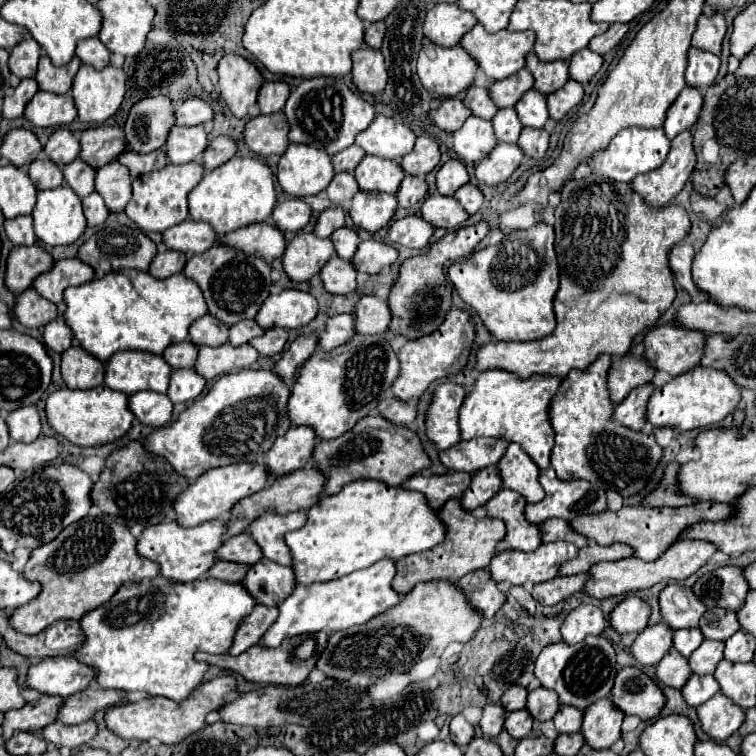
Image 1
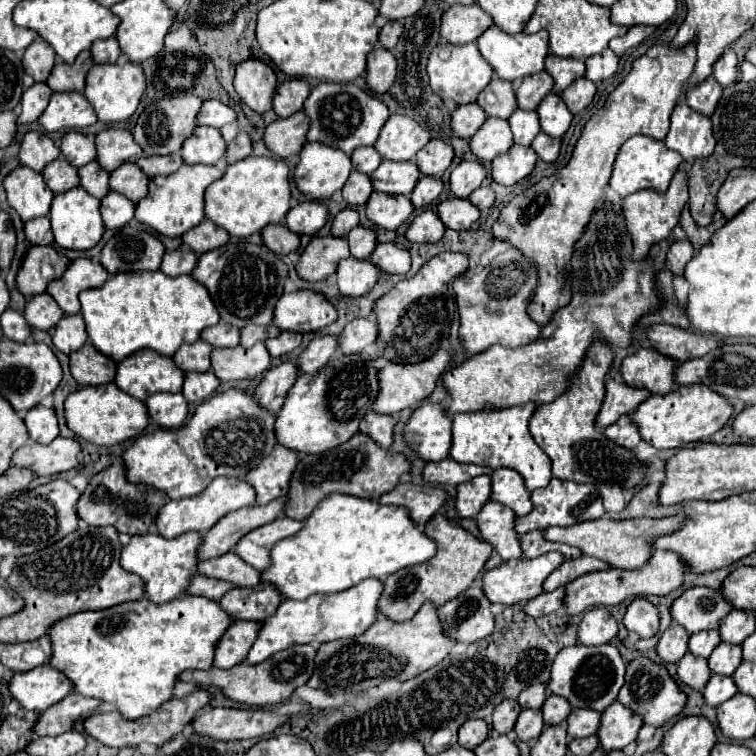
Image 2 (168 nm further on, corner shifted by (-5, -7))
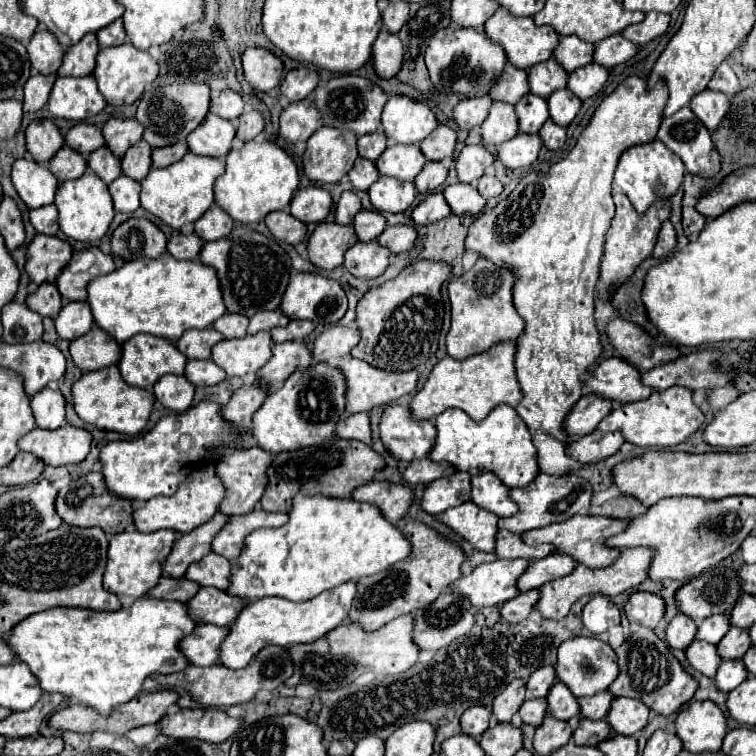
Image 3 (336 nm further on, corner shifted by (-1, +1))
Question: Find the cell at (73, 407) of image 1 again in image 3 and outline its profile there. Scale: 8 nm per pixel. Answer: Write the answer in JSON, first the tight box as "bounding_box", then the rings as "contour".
{"bounding_box":[73,367,155,435],"contour":[[[105,367],[99,371],[85,373],[73,385],[73,397],[75,397],[75,411],[85,423],[97,425],[107,431],[117,431],[123,435],[141,433],[149,421],[155,403],[153,393],[127,385],[117,367]]]}

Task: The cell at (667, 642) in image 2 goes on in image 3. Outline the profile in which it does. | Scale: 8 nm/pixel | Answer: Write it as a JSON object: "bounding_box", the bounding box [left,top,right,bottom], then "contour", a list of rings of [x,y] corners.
{"bounding_box":[665,613,697,649],"contour":[[[679,613],[669,623],[669,627],[667,627],[665,633],[667,633],[667,641],[669,641],[671,647],[675,647],[675,649],[687,649],[691,645],[691,641],[695,639],[697,623],[691,617]]]}

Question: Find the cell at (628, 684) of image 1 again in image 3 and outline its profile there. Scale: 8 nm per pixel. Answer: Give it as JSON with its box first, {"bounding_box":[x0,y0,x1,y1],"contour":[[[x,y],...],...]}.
{"bounding_box":[609,627,697,715],"contour":[[[639,627],[633,635],[629,635],[623,645],[615,651],[619,663],[619,677],[611,683],[609,691],[617,697],[637,697],[641,699],[651,711],[659,715],[677,713],[681,705],[693,699],[697,691],[697,679],[691,677],[681,663],[671,653],[669,645],[659,639],[649,627]]]}

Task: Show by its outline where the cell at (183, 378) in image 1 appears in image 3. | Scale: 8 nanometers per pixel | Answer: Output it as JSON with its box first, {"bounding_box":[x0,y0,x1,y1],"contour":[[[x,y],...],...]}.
{"bounding_box":[185,359,227,387],"contour":[[[211,359],[207,361],[189,361],[185,369],[185,377],[195,385],[195,387],[205,387],[205,385],[217,385],[221,383],[227,375],[219,365],[215,365]]]}

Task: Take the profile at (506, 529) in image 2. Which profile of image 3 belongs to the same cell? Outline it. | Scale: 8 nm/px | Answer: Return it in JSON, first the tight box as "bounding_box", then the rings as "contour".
{"bounding_box":[439,501,499,551],"contour":[[[471,501],[447,509],[439,515],[449,529],[453,529],[461,539],[469,541],[477,551],[493,551],[495,549],[495,535],[497,535],[497,521],[499,517],[479,509]]]}

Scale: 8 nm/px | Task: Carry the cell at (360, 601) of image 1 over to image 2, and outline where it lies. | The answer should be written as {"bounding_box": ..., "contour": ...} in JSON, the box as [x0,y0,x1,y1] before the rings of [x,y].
{"bounding_box":[247,577,383,665],"contour":[[[371,577],[369,581],[361,581],[361,585],[355,585],[353,589],[347,589],[338,593],[317,593],[309,597],[309,601],[283,601],[277,609],[277,613],[269,619],[265,619],[263,629],[259,631],[259,637],[255,639],[247,661],[251,665],[265,661],[277,651],[283,651],[295,643],[311,643],[319,647],[325,641],[333,639],[345,639],[345,637],[357,637],[373,625],[377,619],[377,597],[381,597],[381,585],[383,581],[377,581]]]}

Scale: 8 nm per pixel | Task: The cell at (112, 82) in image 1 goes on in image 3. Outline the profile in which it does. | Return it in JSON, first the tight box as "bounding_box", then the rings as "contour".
{"bounding_box":[93,43,159,105],"contour":[[[123,43],[119,47],[103,47],[97,55],[97,67],[93,71],[99,91],[107,99],[109,105],[131,105],[141,97],[145,91],[145,85],[155,81],[159,73],[159,63],[147,53],[131,43]]]}

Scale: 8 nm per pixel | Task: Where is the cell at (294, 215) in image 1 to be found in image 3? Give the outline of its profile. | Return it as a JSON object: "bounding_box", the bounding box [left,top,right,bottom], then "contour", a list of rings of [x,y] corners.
{"bounding_box":[289,185,333,223],"contour":[[[309,185],[295,193],[289,205],[289,213],[303,223],[321,223],[333,207],[331,193],[325,187]]]}

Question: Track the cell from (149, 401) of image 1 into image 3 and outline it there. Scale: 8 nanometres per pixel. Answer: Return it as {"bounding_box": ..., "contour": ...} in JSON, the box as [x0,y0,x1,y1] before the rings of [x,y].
{"bounding_box":[153,375,195,413],"contour":[[[169,375],[169,377],[161,377],[161,381],[157,381],[157,385],[153,387],[153,393],[155,393],[157,401],[163,403],[165,409],[181,413],[191,407],[193,395],[195,395],[195,385],[189,383],[183,375]]]}

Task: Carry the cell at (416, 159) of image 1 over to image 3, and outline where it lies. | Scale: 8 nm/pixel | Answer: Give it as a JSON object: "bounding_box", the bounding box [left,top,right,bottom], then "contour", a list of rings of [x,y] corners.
{"bounding_box":[421,125,457,161],"contour":[[[439,125],[429,137],[421,141],[421,151],[429,161],[443,161],[445,157],[451,157],[455,153],[457,143],[457,131],[453,131],[447,125]]]}

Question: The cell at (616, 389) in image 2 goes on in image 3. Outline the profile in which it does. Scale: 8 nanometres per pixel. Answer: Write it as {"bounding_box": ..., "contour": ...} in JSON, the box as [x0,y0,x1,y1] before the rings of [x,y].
{"bounding_box":[563,395,613,437],"contour":[[[585,395],[581,397],[569,415],[563,421],[563,429],[571,433],[571,437],[583,437],[595,431],[595,425],[613,409],[613,401],[605,401],[601,397]]]}

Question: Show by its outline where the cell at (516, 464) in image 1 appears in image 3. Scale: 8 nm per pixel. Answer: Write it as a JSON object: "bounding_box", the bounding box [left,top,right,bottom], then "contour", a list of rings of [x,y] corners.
{"bounding_box":[471,473,517,517],"contour":[[[481,473],[471,477],[471,501],[481,509],[495,513],[497,517],[509,517],[517,513],[517,505],[507,497],[509,489],[493,473]]]}

